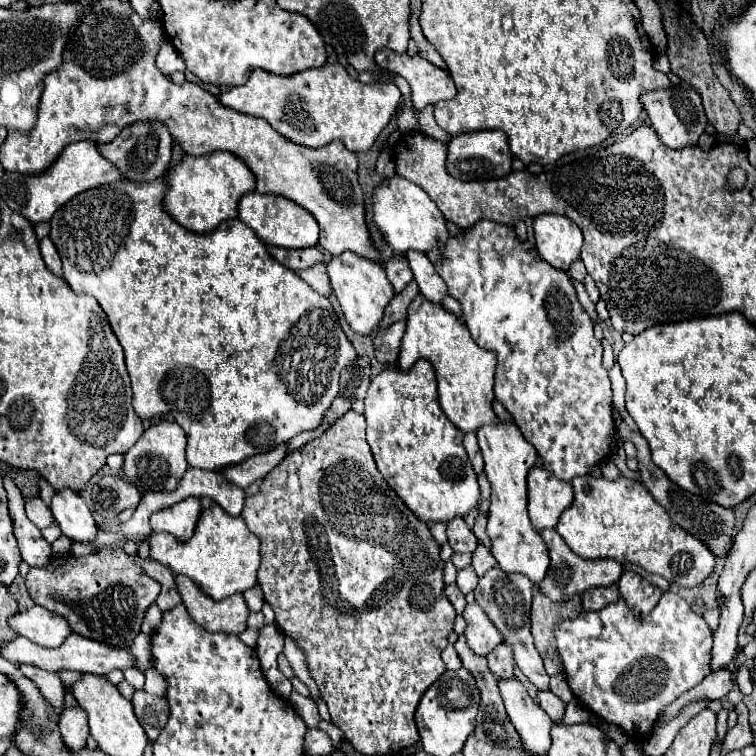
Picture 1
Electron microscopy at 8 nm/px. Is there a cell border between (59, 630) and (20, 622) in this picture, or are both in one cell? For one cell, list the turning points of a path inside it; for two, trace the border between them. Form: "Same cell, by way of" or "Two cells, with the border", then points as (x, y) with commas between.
Same cell, by way of (51, 625)

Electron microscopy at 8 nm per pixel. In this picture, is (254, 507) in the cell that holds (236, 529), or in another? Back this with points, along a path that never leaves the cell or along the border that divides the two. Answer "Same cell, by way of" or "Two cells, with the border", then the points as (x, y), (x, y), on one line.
Two cells, with the border (240, 516), (245, 520), (247, 527), (253, 533), (256, 533), (257, 537), (261, 540), (261, 562), (257, 575), (258, 584)

